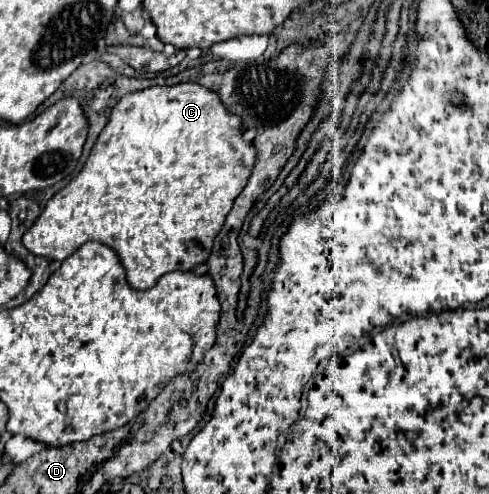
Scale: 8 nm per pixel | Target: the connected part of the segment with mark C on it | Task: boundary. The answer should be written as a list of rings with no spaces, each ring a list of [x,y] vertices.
[[[176,84],[176,86],[152,86],[146,90],[138,90],[138,92],[130,92],[126,96],[122,96],[122,100],[112,108],[110,112],[110,120],[104,126],[104,130],[100,132],[86,164],[84,170],[74,178],[65,188],[52,196],[46,204],[46,208],[42,210],[40,218],[32,224],[32,228],[26,230],[22,244],[26,246],[28,252],[32,252],[34,256],[42,256],[42,258],[52,258],[52,260],[66,260],[74,250],[78,250],[84,242],[88,240],[96,240],[102,242],[106,246],[110,246],[112,250],[116,250],[122,268],[126,270],[126,280],[132,288],[136,290],[144,290],[150,288],[152,284],[156,284],[156,280],[166,274],[166,272],[174,272],[174,270],[192,270],[194,266],[206,262],[208,258],[208,250],[212,248],[212,240],[214,236],[220,232],[224,218],[228,214],[228,210],[232,208],[232,202],[236,198],[236,194],[240,194],[240,190],[244,188],[244,182],[248,180],[248,174],[252,170],[252,162],[254,162],[256,150],[252,150],[250,142],[242,140],[242,130],[240,130],[240,118],[236,118],[234,114],[228,114],[228,110],[224,110],[220,98],[216,98],[216,92],[202,88],[198,84]]]

